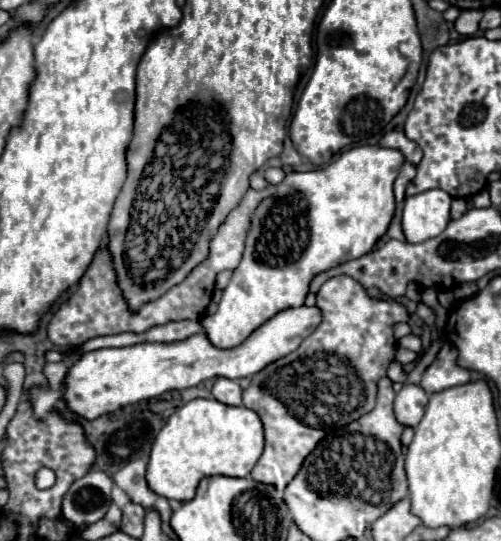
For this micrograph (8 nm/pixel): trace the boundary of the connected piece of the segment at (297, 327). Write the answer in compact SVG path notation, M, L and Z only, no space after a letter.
M317 307L285 309L255 329L241 345L231 349L215 347L201 331L183 341L173 343L139 343L131 347L109 347L83 353L81 359L71 365L65 379L65 401L71 411L87 417L99 417L99 413L113 413L125 405L139 403L143 399L159 397L165 391L195 387L211 377L241 379L253 377L267 365L293 353L303 339L307 339L319 325Z

